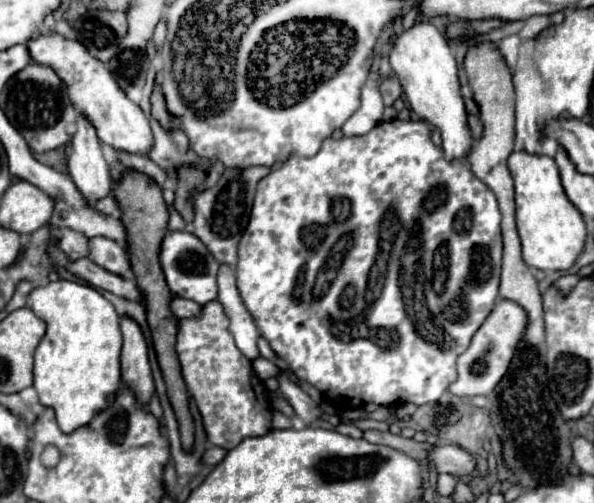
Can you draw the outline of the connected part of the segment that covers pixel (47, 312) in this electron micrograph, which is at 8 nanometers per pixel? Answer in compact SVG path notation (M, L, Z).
M54 281L44 287L36 287L30 293L32 311L46 321L48 329L42 337L36 355L34 355L34 389L44 407L54 409L58 425L64 433L74 433L82 425L88 425L98 413L98 409L106 409L110 401L114 401L114 393L120 389L120 351L122 351L122 333L120 333L120 317L114 305L104 299L96 289L84 283L74 281Z

